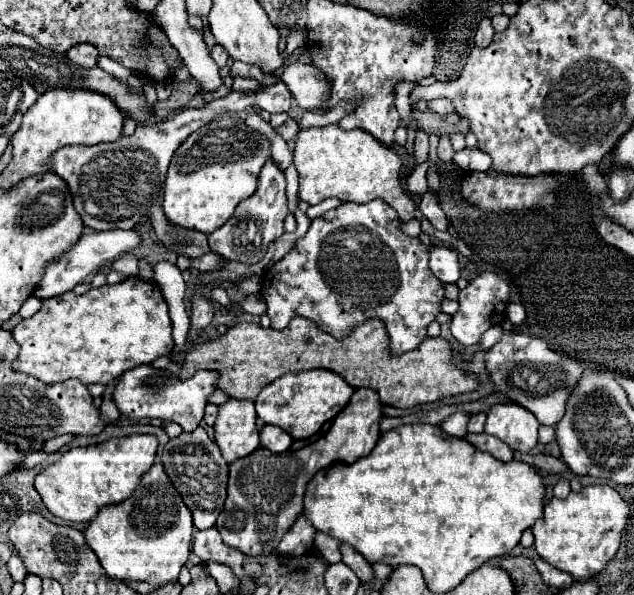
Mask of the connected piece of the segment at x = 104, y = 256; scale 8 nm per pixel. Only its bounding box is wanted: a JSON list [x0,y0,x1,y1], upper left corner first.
[35,230,139,300]

